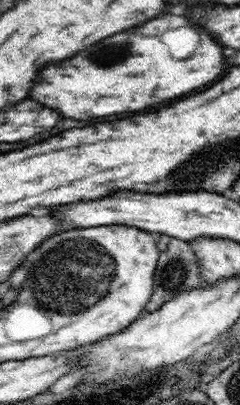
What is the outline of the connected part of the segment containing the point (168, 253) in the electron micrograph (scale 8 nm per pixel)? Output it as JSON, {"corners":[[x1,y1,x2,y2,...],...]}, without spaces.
{"corners":[[158,235,159,257,153,277,152,295,145,305,147,312,153,312,179,295,184,289,207,287,199,275,199,260,187,241]]}

